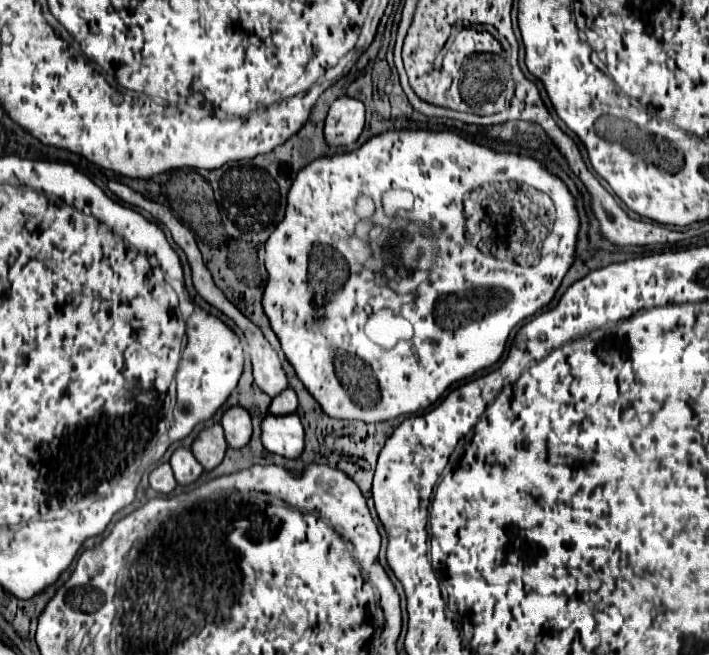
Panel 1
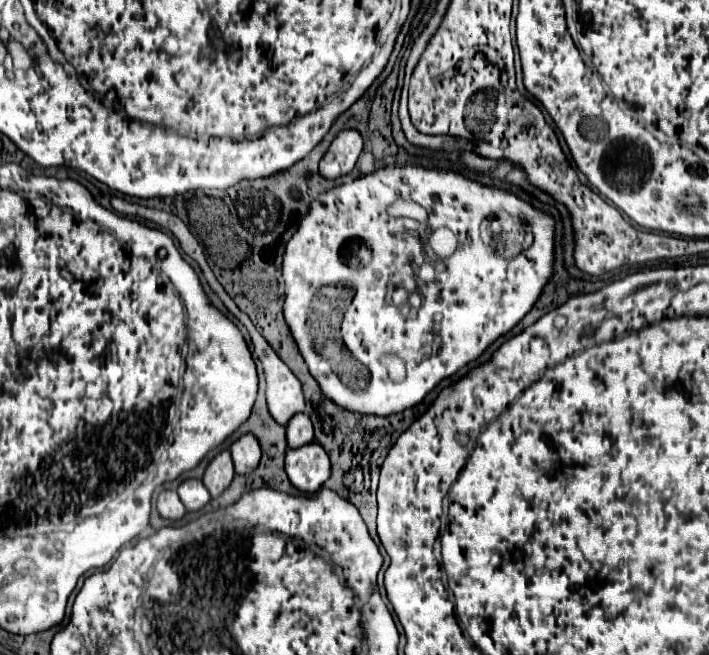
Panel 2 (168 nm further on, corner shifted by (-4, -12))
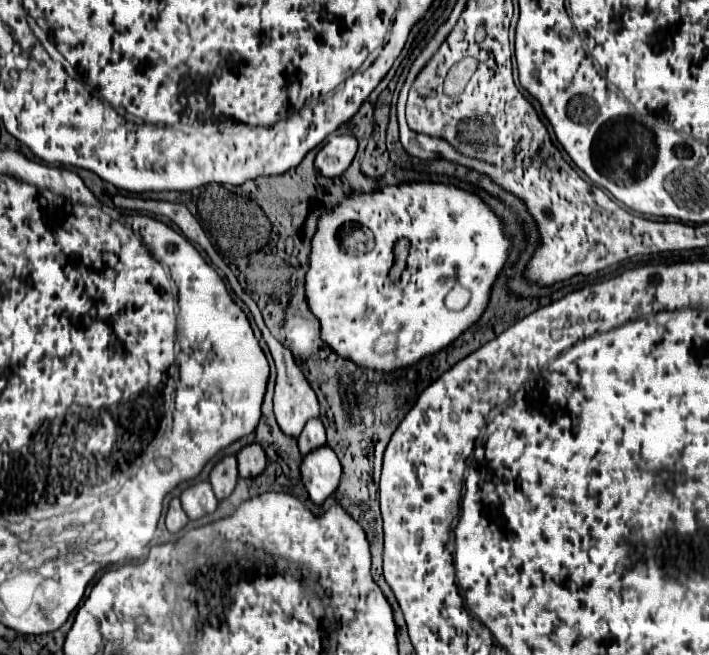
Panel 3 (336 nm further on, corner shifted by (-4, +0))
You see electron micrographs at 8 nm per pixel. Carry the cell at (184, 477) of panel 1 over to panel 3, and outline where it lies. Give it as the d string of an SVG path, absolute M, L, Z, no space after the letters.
M197 482L181 492L181 506L191 520L211 514L217 508L217 498L209 482Z

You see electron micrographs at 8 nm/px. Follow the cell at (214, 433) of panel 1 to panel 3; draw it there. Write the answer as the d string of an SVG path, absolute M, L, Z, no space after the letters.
M229 454L229 456L221 458L213 466L213 470L209 474L209 482L213 486L213 492L215 492L217 500L227 498L237 484L237 460L235 460L235 456Z

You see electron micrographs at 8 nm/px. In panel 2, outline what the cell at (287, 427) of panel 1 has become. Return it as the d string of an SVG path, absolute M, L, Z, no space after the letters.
M319 442L301 446L297 450L287 448L285 470L291 484L301 492L317 492L331 476L329 454Z

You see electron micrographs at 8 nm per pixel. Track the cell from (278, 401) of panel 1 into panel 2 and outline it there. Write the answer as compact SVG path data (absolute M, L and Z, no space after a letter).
M295 414L287 424L287 442L291 448L301 448L303 444L315 442L313 424L307 414Z

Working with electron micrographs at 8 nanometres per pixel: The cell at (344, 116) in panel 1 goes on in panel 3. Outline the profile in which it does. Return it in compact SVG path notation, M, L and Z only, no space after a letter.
M333 134L327 138L327 144L317 152L315 168L327 176L335 178L341 176L357 152L357 138L351 134Z

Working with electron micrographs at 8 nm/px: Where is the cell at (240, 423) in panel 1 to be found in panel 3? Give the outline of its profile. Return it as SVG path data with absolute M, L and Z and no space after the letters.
M257 442L245 444L237 452L237 464L239 464L239 476L243 476L243 478L257 476L259 472L263 472L263 468L267 464L267 456L265 456L261 444L257 444Z

